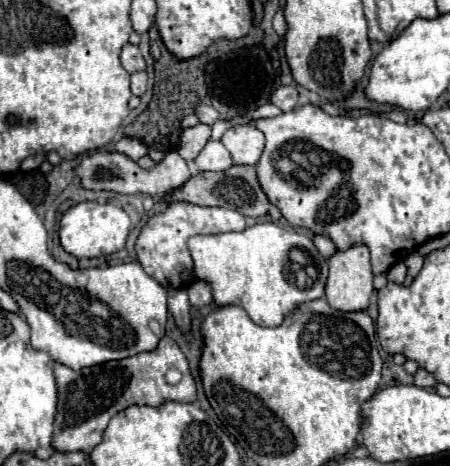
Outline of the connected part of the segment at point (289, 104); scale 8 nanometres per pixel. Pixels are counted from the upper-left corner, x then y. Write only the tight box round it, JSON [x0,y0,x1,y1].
[272,86,298,112]

